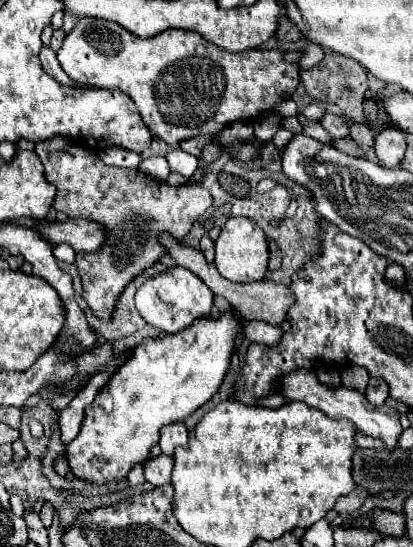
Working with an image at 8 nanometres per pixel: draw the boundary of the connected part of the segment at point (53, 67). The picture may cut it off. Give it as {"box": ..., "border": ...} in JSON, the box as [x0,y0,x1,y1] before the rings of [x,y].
{"box":[41,46,81,88],"border":[[[43,46],[43,48],[41,48],[41,64],[43,64],[43,70],[45,70],[51,78],[55,78],[59,84],[69,86],[69,88],[81,88],[79,84],[73,84],[73,80],[65,76],[65,72],[63,72],[61,64],[57,62],[55,52],[53,52],[51,48],[47,48],[47,46]]]}

